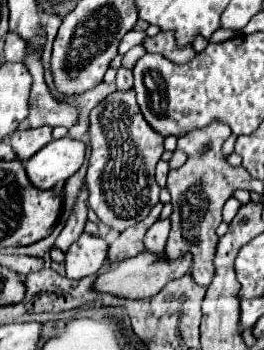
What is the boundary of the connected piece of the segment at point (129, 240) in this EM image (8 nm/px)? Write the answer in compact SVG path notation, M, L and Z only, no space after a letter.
M158 203L158 205L150 211L150 215L148 215L146 219L142 219L142 221L136 223L134 227L126 229L124 233L120 233L120 235L112 241L112 245L110 245L108 259L110 259L112 263L120 263L120 261L124 261L124 259L130 259L130 257L136 257L138 253L142 253L142 251L144 251L144 245L142 245L144 233L148 231L148 227L150 227L152 223L156 223L160 211L162 211L162 203Z

